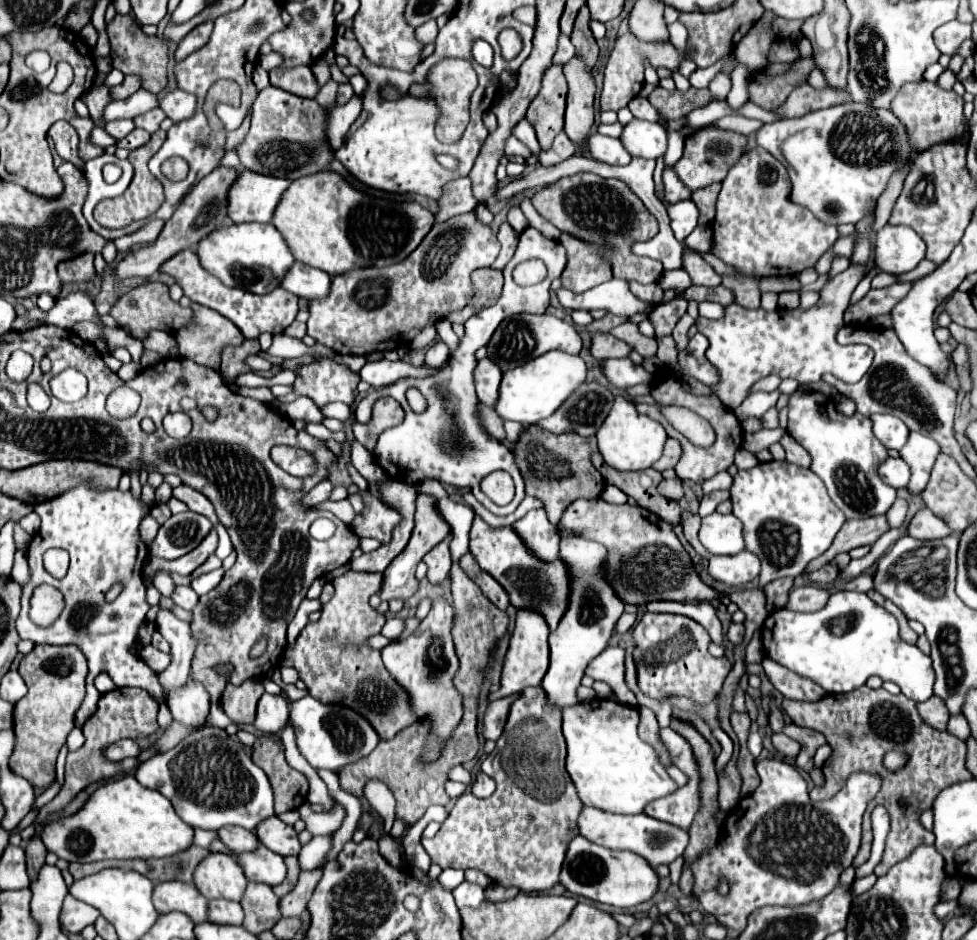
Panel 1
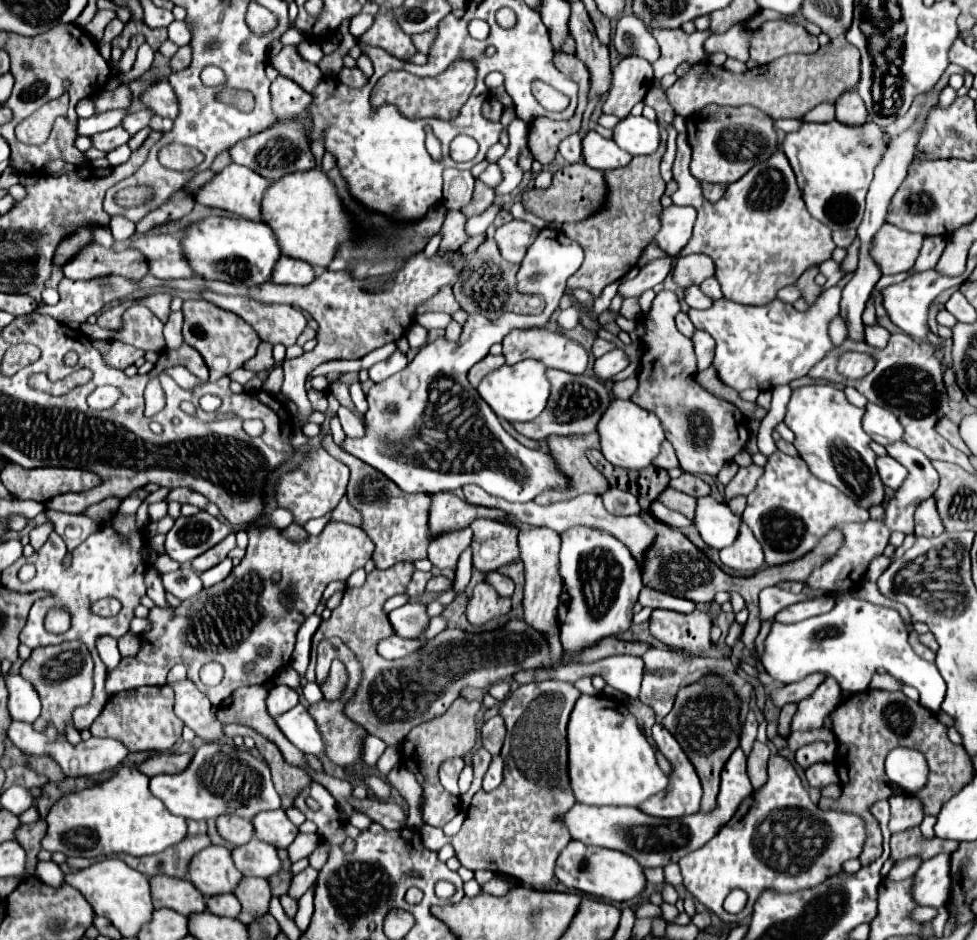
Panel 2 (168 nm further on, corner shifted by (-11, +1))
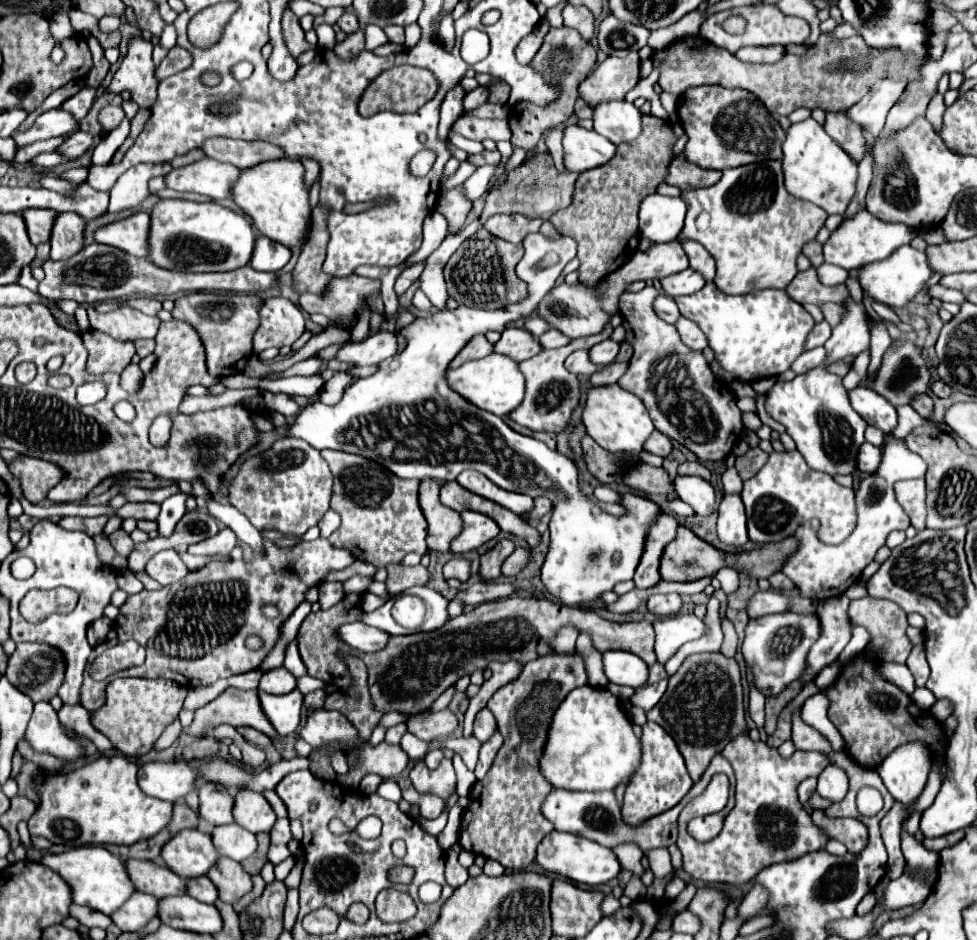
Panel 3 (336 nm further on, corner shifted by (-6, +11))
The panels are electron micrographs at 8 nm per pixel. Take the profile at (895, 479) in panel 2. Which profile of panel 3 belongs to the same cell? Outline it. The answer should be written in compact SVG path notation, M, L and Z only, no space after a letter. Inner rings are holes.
M864 442L860 446L860 456L858 456L858 464L860 464L860 472L868 472L868 474L874 474L878 470L882 462L882 450L874 444L868 444Z

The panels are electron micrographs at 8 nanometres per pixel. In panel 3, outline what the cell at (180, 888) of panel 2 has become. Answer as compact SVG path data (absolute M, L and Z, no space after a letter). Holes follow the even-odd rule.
M128 860L126 868L138 892L152 894L160 900L186 894L186 878L178 876L168 866L156 866L148 860Z

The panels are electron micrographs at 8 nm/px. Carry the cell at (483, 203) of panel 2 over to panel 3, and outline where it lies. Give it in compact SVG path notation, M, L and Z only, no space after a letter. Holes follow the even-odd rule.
M458 184L456 188L440 194L438 204L436 204L436 210L446 216L448 224L456 232L456 230L460 230L464 226L464 220L466 220L468 212L472 210L472 200L468 200L464 196L464 186Z

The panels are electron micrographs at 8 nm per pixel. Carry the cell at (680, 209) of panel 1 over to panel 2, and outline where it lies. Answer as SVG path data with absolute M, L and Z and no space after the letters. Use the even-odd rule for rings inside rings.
M675 206L661 210L661 230L655 234L655 244L669 256L677 256L689 242L697 212L689 206Z

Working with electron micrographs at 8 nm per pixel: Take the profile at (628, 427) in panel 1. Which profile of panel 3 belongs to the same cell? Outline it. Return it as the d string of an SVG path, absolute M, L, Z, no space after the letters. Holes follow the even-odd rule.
M618 384L592 388L588 392L588 400L582 412L582 422L586 426L586 432L594 438L594 442L608 452L642 452L644 442L654 430L654 424L642 400L622 390Z

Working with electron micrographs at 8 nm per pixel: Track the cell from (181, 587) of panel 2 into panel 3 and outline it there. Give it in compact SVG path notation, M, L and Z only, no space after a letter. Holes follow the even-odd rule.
M174 550L158 552L146 564L146 574L152 576L162 586L168 586L168 584L174 584L174 582L182 582L188 572L190 570L186 568L186 564L180 560L180 556Z

